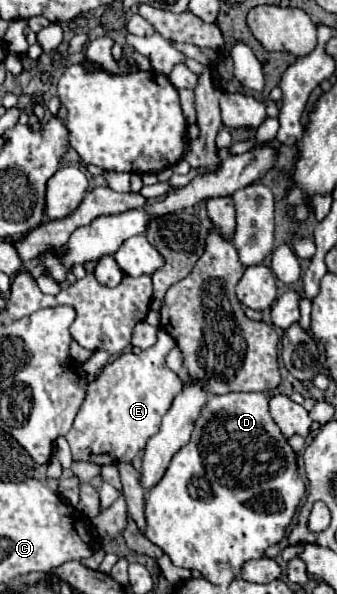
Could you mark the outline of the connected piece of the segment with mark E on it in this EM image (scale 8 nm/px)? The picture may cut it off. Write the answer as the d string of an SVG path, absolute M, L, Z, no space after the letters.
M160 330L158 342L152 348L120 354L114 362L102 368L102 372L88 384L86 400L66 434L74 460L86 460L100 466L132 462L132 458L146 446L148 438L158 432L162 416L182 392L182 380L164 364L166 354L174 346L174 338L166 334L166 330Z

